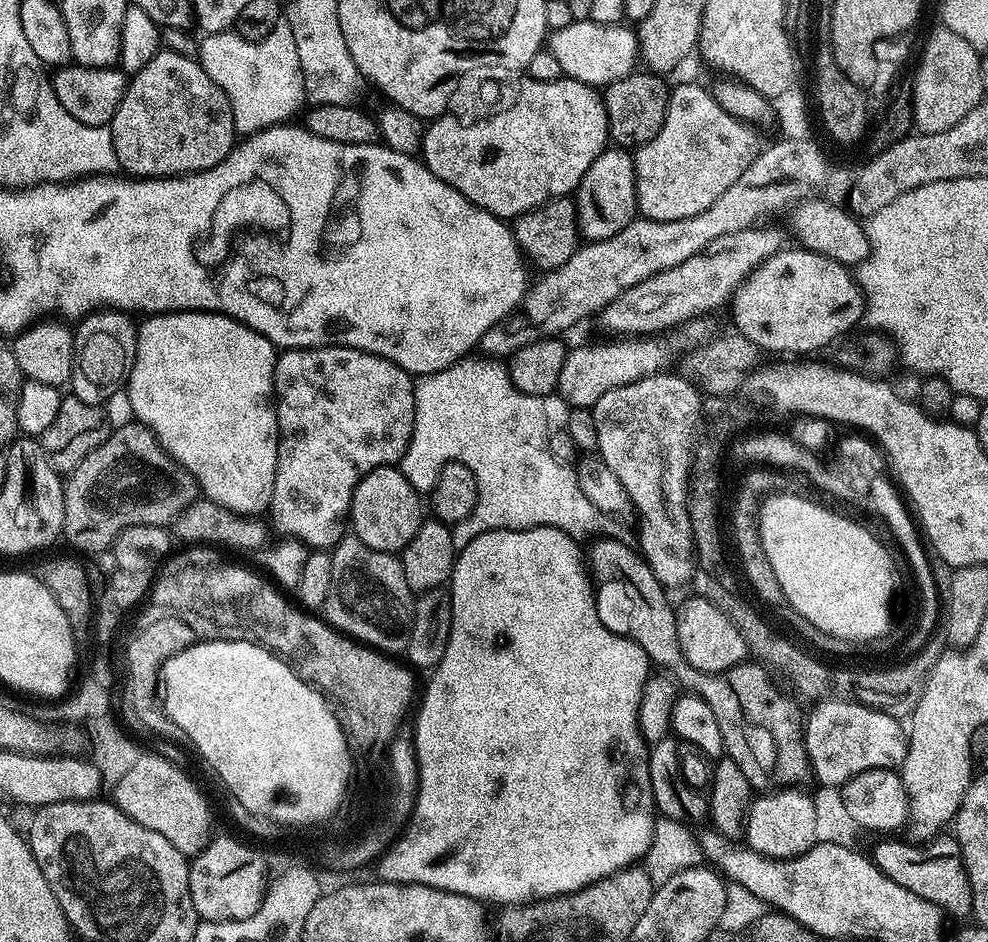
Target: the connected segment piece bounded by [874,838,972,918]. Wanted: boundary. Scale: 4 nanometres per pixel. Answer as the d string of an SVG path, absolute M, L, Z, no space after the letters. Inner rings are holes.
M892 838L881 839L884 841L876 848L874 862L891 880L898 882L898 886L934 902L940 907L940 911L949 917L972 916L972 887L964 869L964 862L959 855L928 856L925 860L912 860L911 843L908 845L900 840L888 839Z

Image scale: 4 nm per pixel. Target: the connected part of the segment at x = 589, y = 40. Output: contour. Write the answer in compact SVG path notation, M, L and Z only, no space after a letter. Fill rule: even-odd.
M573 20L570 26L562 26L562 30L552 32L546 40L547 51L558 58L558 66L562 66L564 76L570 80L577 80L583 84L593 86L607 86L618 78L629 76L638 64L638 45L636 33L631 27L615 24L614 26L602 26L595 24L593 20Z

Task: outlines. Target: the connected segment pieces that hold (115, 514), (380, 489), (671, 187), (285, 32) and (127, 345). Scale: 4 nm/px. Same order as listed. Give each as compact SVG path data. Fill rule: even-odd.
M131 422L122 426L121 428L113 428L105 435L101 444L97 444L93 452L87 452L80 460L80 463L75 468L67 473L66 479L63 481L64 485L64 527L63 539L68 539L74 547L80 552L91 552L97 554L102 551L111 549L112 544L116 540L117 534L123 528L130 526L138 526L139 524L149 524L150 526L168 526L171 525L177 513L181 512L186 506L193 504L198 499L198 489L189 472L184 471L179 467L175 460L164 451L156 442L156 436L149 430L146 425L139 422Z
M389 466L370 470L370 474L366 474L358 482L352 495L351 531L374 550L393 554L403 553L414 534L418 534L422 523L420 500L421 493L407 481L399 467Z
M696 84L673 87L668 97L662 130L658 130L650 142L635 149L632 157L639 215L646 220L685 220L694 214L702 214L702 210L710 207L721 194L730 190L730 186L734 186L734 182L738 182L738 178L742 178L742 170L746 170L746 166L750 166L756 157L758 145L751 130L747 123L741 122L723 108L709 89L707 92Z
M282 16L275 24L274 30L258 43L252 43L242 38L234 30L207 33L199 41L196 58L200 61L206 74L209 75L210 80L226 94L227 100L230 102L231 113L234 114L234 126L237 135L249 136L264 128L285 123L293 119L292 116L301 106L302 110L305 105L304 78L287 17Z
M120 310L88 313L75 325L72 338L72 379L70 389L84 404L103 406L110 394L125 383L136 354L137 325Z

